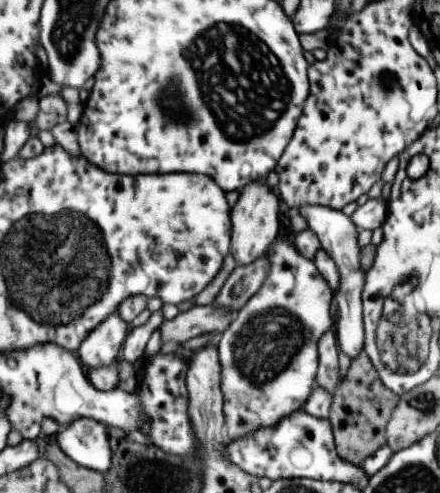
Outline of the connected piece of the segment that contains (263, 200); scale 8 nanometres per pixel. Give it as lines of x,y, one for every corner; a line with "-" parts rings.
263,181
247,183
237,191
239,193
237,203
230,208
232,223
230,253
235,257
237,266
244,267
265,255
271,243
278,237
279,199
272,193
271,186

